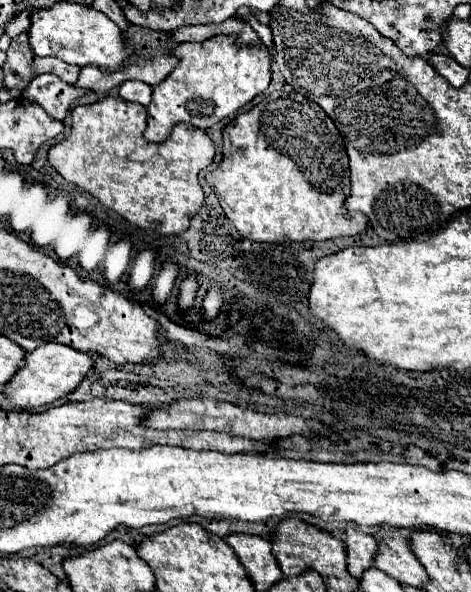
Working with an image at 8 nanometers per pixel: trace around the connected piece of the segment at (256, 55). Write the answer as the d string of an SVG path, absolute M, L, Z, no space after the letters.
M216 35L202 43L178 43L172 49L172 55L178 59L178 65L154 87L154 105L148 105L148 127L144 137L152 143L166 141L176 123L208 129L250 103L270 85L272 57L268 47L240 45L234 35Z

